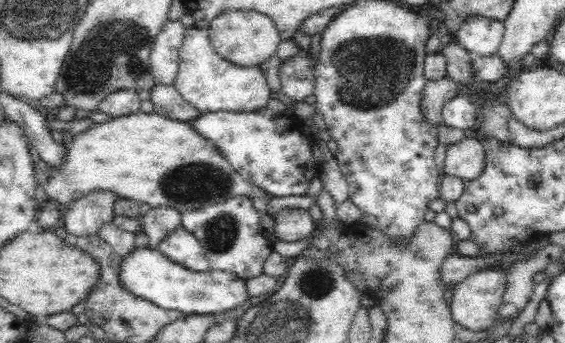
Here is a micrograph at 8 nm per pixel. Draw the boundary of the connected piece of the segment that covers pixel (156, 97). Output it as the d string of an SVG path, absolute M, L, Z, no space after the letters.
M155 83L151 87L150 100L154 112L181 122L190 121L202 114L193 105L184 101L173 85Z

